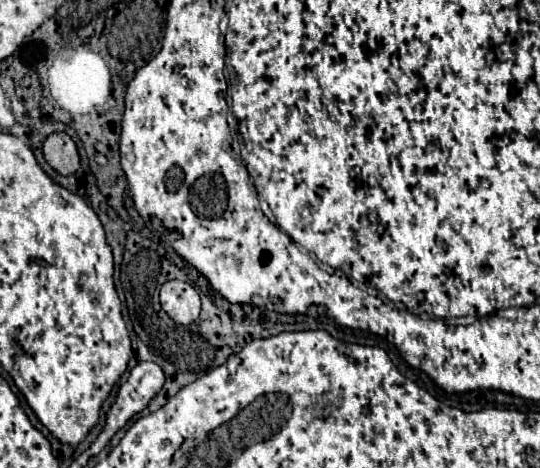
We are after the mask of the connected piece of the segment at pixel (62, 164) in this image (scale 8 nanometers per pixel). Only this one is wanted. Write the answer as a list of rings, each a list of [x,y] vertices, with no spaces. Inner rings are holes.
[[[57,131],[45,139],[43,155],[45,155],[47,163],[61,175],[75,173],[81,163],[77,145],[65,131]]]

